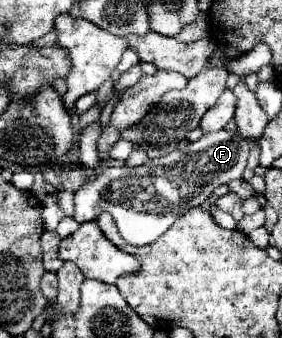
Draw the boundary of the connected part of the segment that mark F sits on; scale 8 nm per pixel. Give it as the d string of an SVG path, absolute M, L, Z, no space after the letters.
M215 131L191 143L185 151L171 151L141 167L109 167L75 193L75 219L95 221L103 211L115 217L119 233L131 245L147 245L163 235L183 211L201 205L215 187L241 179L253 139L239 131Z

